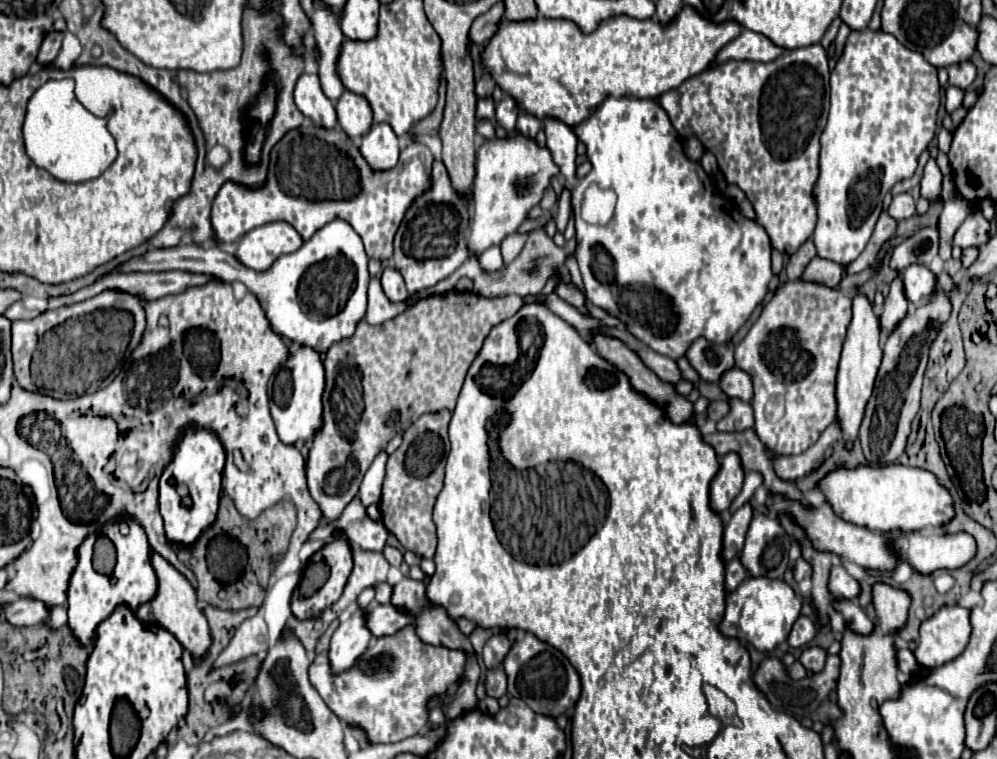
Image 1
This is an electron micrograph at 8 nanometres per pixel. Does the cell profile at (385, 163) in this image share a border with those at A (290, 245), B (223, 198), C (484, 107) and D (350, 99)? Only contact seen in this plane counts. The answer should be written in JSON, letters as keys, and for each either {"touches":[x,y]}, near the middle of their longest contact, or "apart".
{"A":"apart","B":{"touches":[370,166]},"C":"apart","D":{"touches":[366,133]}}

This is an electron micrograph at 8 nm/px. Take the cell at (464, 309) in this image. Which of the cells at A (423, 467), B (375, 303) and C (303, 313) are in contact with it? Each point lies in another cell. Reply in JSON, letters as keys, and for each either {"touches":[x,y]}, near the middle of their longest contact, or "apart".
{"A":{"touches":[426,413]},"B":{"touches":[388,319]},"C":{"touches":[345,338]}}

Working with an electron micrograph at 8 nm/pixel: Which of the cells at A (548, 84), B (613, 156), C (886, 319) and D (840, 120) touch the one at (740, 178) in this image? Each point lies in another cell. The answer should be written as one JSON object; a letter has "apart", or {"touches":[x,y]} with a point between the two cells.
{"A":{"touches":[684,81]},"B":{"touches":[670,121]},"C":"apart","D":{"touches":[818,156]}}

